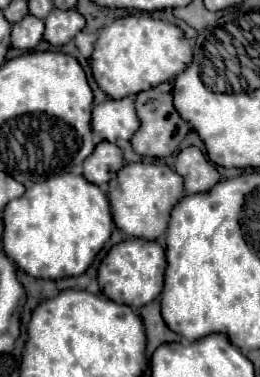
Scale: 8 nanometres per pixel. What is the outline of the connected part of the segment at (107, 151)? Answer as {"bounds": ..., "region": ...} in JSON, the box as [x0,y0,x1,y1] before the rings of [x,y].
{"bounds":[83,142,123,184],"region":[[[99,142],[93,150],[93,154],[83,162],[83,176],[91,184],[107,184],[117,170],[123,166],[123,152],[113,142]]]}

